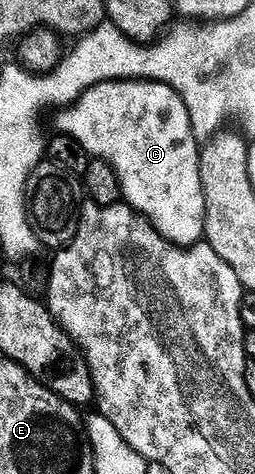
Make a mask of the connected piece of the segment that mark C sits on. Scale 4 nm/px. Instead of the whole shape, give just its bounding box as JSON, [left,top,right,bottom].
[60,80,204,246]

